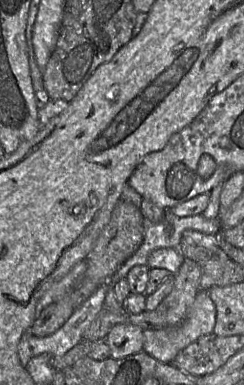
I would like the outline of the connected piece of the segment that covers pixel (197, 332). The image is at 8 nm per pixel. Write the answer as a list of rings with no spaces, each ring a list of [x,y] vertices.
[[[200,290],[186,319],[175,326],[144,330],[143,351],[163,363],[173,363],[176,356],[201,336],[212,334],[216,321],[216,308],[209,291]]]

